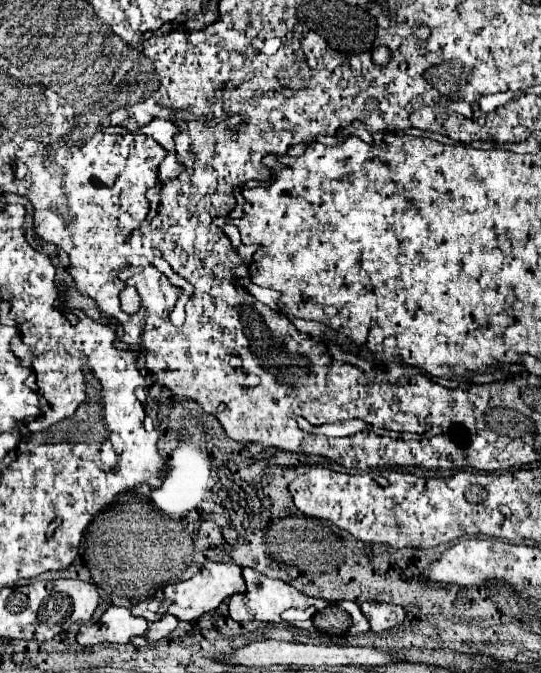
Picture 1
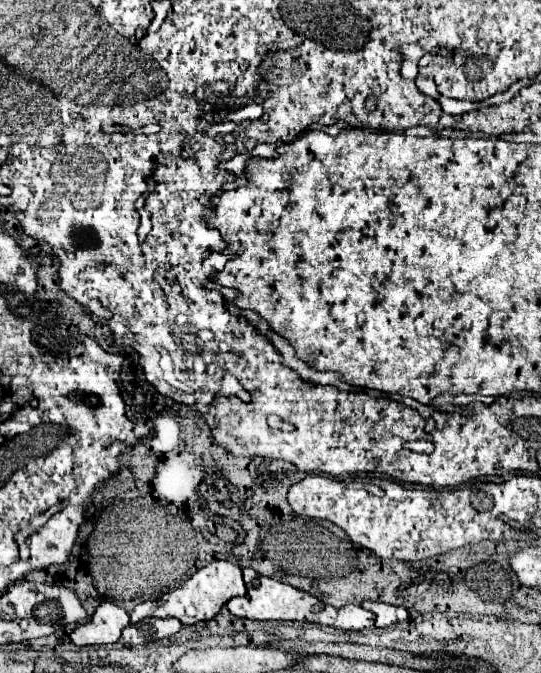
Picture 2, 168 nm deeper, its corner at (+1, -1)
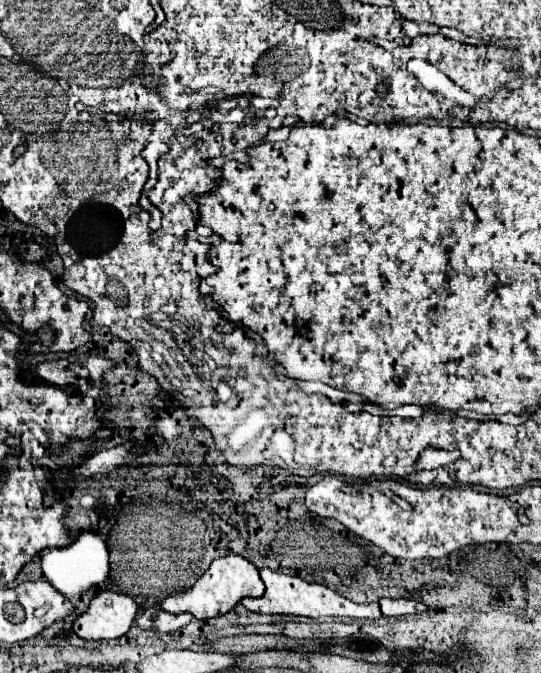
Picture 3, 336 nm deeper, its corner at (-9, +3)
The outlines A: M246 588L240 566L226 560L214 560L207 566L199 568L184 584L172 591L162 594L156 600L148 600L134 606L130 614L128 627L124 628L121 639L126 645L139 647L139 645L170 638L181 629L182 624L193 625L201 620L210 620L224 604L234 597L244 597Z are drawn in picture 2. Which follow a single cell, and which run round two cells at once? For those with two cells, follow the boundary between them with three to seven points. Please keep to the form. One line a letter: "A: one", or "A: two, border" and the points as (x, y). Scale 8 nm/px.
A: two, border (131, 623), (136, 623), (142, 618), (151, 616), (171, 616), (176, 618), (181, 624)

